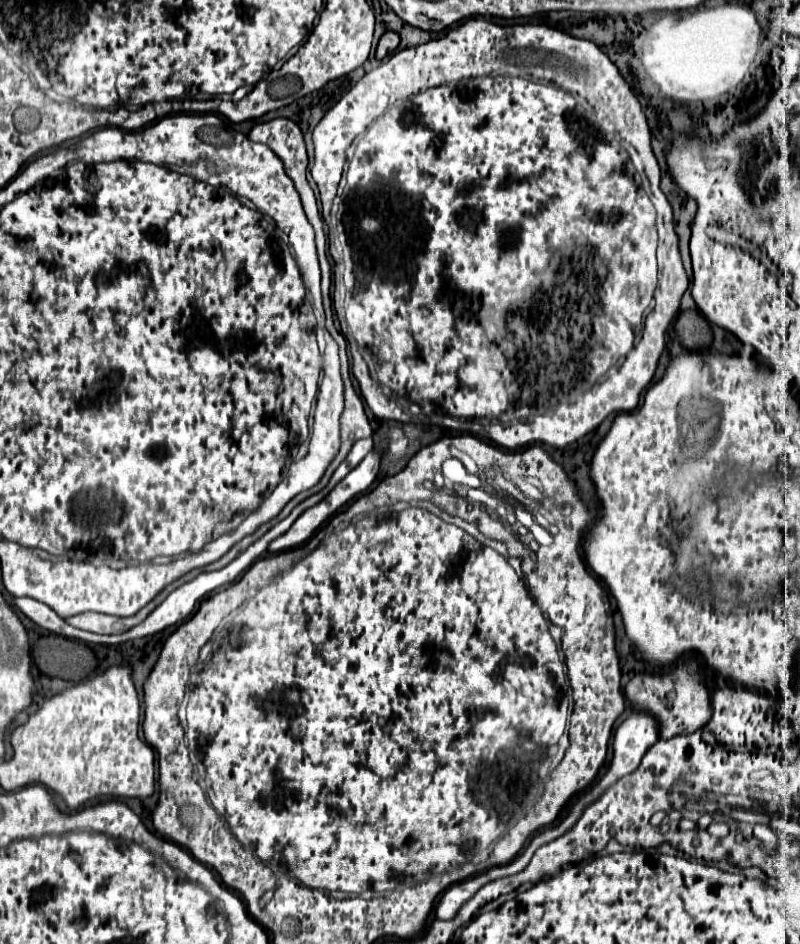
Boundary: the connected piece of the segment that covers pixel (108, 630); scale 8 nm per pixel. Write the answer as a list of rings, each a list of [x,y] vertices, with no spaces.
[[[156,598],[146,604],[138,614],[130,616],[130,618],[118,618],[118,616],[108,616],[108,614],[94,614],[94,612],[84,612],[78,616],[68,618],[68,624],[80,628],[80,630],[88,630],[94,634],[120,634],[126,632],[128,628],[134,628],[136,624],[140,624],[140,620],[144,620],[144,616],[148,616],[148,612],[152,612],[152,608],[156,608]]]

